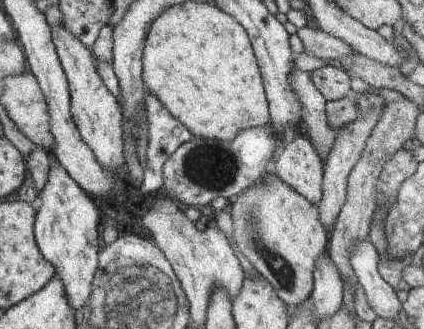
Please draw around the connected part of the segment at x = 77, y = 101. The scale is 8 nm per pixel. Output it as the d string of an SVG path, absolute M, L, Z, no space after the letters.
M56 26L51 28L52 39L59 55L60 63L65 73L69 94L71 97L71 104L69 112L72 119L78 128L81 140L86 142L86 145L94 152L95 158L100 162L103 168L112 170L117 173L118 167L122 167L125 163L124 153L124 127L123 127L123 115L122 107L117 97L114 97L113 93L104 85L102 78L97 70L96 57L93 55L91 49L87 48L66 26Z

